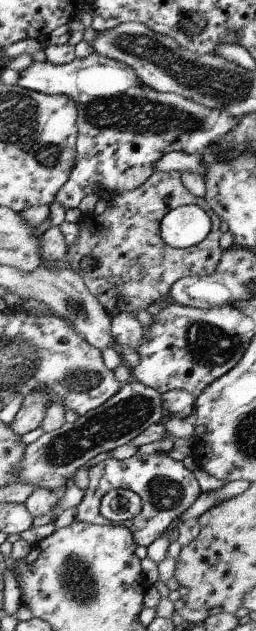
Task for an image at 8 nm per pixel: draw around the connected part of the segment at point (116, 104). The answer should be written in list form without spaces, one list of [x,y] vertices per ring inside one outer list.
[[[97,53],[89,54],[82,60],[73,59],[68,64],[53,65],[47,60],[32,61],[18,72],[16,85],[29,91],[47,95],[65,94],[76,105],[77,135],[75,159],[67,181],[55,193],[54,201],[64,210],[77,207],[81,198],[95,190],[107,191],[107,197],[113,193],[135,189],[154,171],[152,163],[159,156],[169,152],[183,152],[201,155],[213,142],[218,142],[223,134],[236,126],[237,120],[227,113],[209,109],[185,99],[177,94],[156,92],[143,85],[131,67]]]

